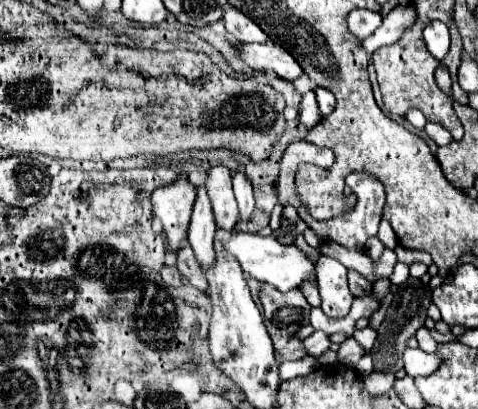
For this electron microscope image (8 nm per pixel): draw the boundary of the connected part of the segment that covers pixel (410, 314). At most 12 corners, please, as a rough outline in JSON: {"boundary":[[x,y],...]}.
{"boundary":[[409,277],[369,351],[383,373],[403,367],[405,343],[425,325],[431,289]]}

